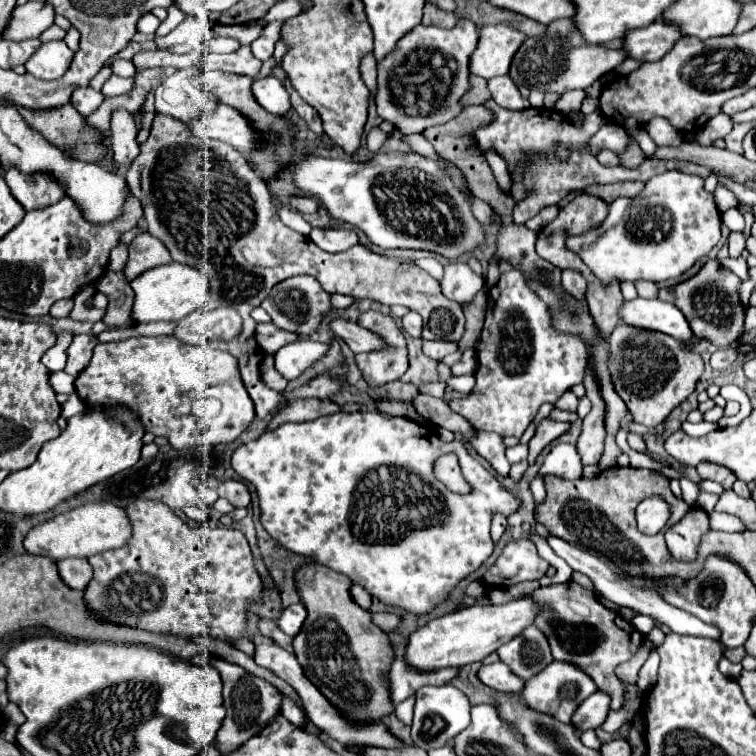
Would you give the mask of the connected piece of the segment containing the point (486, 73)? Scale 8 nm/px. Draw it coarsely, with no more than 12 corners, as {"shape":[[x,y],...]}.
{"shape":[[488,24],[470,58],[486,80],[508,74],[526,40],[508,24]]}

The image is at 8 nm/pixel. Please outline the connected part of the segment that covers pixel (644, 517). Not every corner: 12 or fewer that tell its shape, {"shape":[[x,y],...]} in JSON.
{"shape":[[650,496],[636,508],[644,534],[660,532],[670,518],[662,496]]}

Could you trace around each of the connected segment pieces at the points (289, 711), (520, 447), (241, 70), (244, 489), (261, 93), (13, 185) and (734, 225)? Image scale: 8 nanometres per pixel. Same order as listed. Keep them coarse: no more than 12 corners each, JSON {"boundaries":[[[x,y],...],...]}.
{"boundaries":[[[282,696],[280,712],[292,724],[304,726],[304,712],[292,698]],[[519,443],[506,448],[510,464],[527,459],[528,445]],[[250,46],[232,54],[208,54],[202,70],[222,68],[224,72],[256,76],[260,62]],[[226,480],[218,494],[236,508],[250,504],[250,490],[242,480]],[[274,76],[254,80],[258,104],[284,116],[290,94]],[[10,168],[4,180],[24,210],[64,198],[64,184],[46,172],[24,176]],[[740,210],[722,214],[722,222],[730,230],[744,230],[744,216]]]}

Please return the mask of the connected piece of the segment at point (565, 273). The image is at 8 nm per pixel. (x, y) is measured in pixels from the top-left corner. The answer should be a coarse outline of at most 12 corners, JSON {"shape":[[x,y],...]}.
{"shape":[[562,270],[562,288],[586,300],[587,282],[577,271]]}

